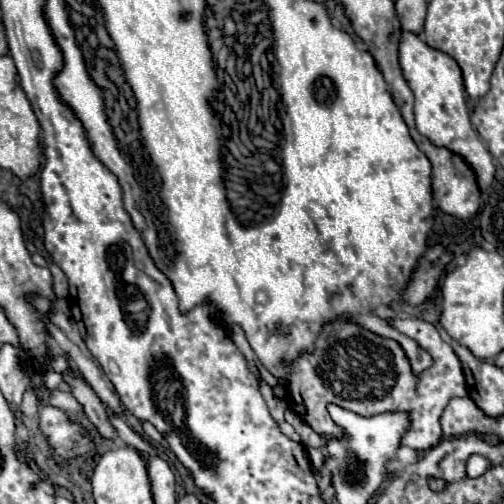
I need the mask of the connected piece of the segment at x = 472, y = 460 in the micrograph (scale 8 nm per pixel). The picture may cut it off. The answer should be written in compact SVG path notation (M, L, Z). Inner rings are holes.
M472 454L466 462L466 476L468 478L480 478L484 472L492 468L492 462L482 454Z

